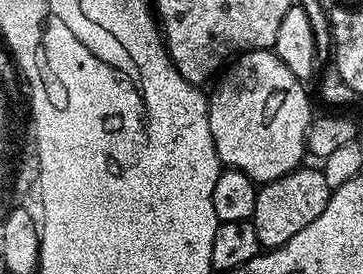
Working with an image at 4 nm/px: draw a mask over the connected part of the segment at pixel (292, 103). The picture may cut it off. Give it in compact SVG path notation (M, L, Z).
M268 48L241 53L221 76L222 81L208 96L208 126L212 130L212 142L216 142L219 160L226 168L240 170L258 186L293 172L303 163L302 155L305 157L308 152L306 135L310 129L312 111L310 96L306 93L307 85L298 80L296 74L292 74L292 70L288 70L288 66L284 66L277 54Z

